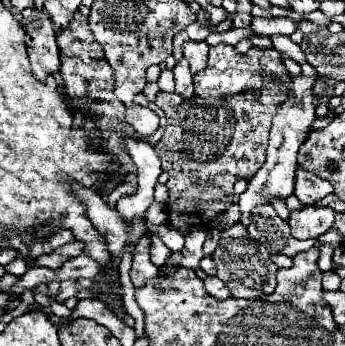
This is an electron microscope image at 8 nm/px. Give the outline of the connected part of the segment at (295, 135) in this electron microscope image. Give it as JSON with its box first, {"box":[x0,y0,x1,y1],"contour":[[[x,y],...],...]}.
{"box":[239,77,317,227],"contour":[[[291,77],[293,81],[293,101],[285,101],[279,105],[277,113],[273,115],[273,123],[271,123],[271,135],[269,135],[269,147],[267,147],[267,159],[265,165],[257,171],[257,175],[249,181],[247,191],[239,197],[239,207],[243,211],[241,215],[241,223],[247,227],[251,221],[249,211],[261,203],[269,203],[269,199],[287,199],[289,195],[293,195],[293,187],[295,187],[295,173],[297,173],[297,151],[301,147],[301,143],[307,139],[309,133],[309,125],[315,119],[315,105],[317,105],[317,97],[313,93],[313,85],[315,85],[315,77]]]}

